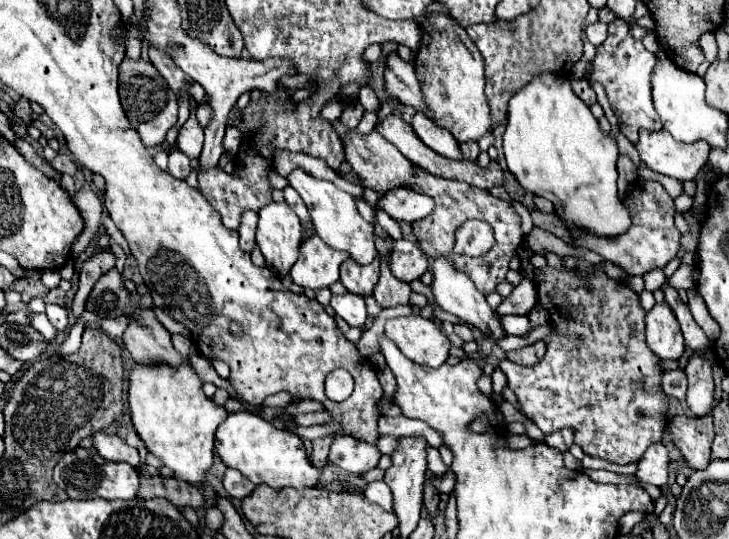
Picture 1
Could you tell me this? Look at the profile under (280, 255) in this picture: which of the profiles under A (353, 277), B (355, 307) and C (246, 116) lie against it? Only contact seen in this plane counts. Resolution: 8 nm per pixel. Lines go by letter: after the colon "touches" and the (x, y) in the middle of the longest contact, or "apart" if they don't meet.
A: apart
B: apart
C: touches (263, 205)

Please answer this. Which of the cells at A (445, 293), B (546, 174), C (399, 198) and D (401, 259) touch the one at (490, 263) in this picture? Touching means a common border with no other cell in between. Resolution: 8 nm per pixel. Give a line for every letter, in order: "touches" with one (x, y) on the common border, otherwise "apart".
A: touches (462, 271)
B: apart
C: touches (430, 197)
D: touches (423, 251)

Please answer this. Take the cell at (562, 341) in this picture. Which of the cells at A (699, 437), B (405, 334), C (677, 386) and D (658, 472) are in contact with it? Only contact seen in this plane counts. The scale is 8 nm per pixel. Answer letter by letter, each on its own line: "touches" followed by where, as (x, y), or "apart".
A: touches (665, 420)
B: apart
C: touches (661, 387)
D: touches (646, 448)

